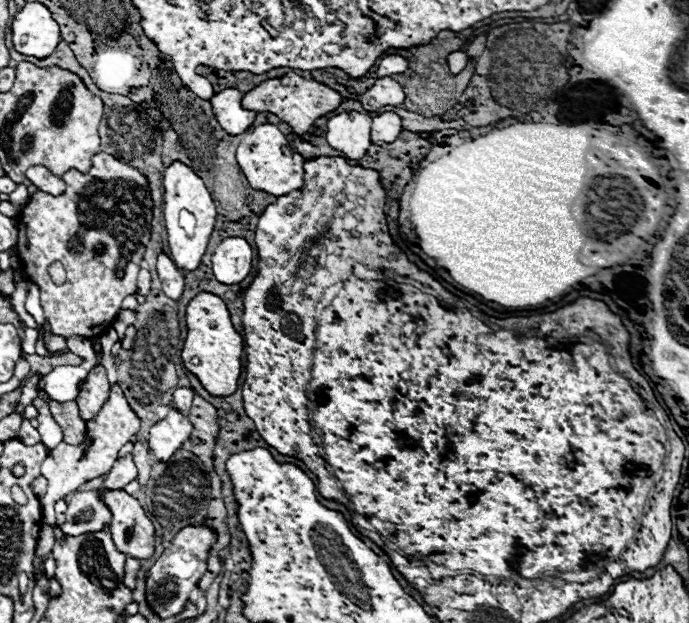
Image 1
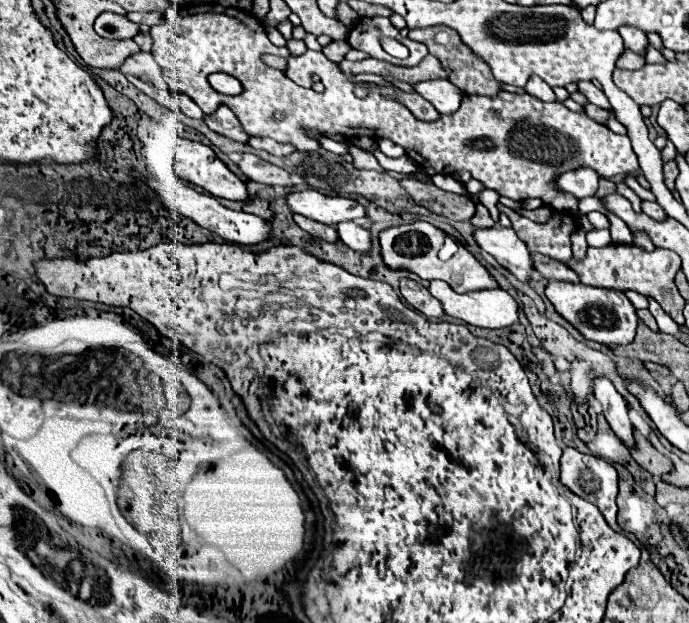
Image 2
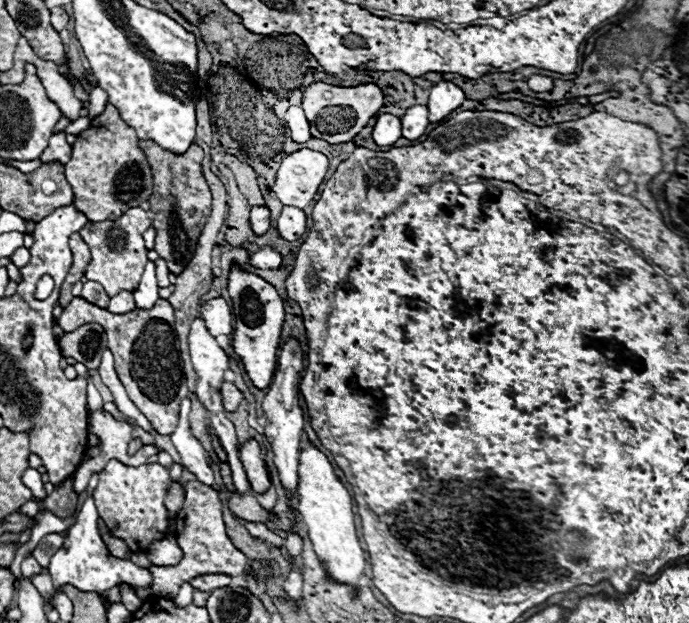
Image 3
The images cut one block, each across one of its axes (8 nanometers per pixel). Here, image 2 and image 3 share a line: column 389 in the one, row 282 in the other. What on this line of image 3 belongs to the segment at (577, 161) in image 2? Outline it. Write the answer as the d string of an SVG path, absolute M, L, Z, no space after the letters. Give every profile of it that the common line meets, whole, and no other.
M130 208L126 214L122 214L118 220L104 220L104 222L88 222L80 236L88 244L92 252L92 260L86 266L86 280L94 280L102 284L108 296L116 296L120 290L136 290L144 272L144 266L148 262L148 250L144 246L142 234L152 226L150 214L142 208Z

